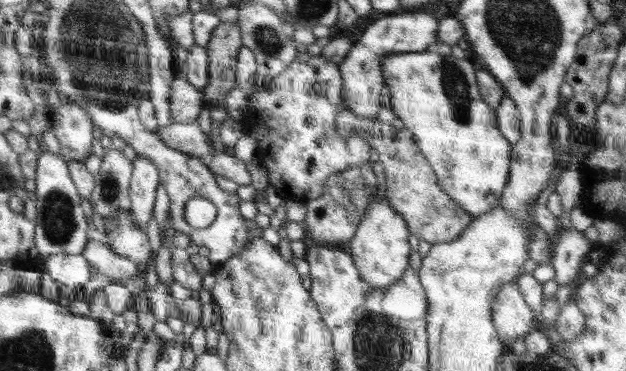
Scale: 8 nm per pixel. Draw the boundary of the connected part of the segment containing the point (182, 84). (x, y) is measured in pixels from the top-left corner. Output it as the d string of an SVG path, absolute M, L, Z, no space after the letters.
M174 78L170 84L170 112L174 123L188 123L197 120L203 108L201 90L183 78Z

